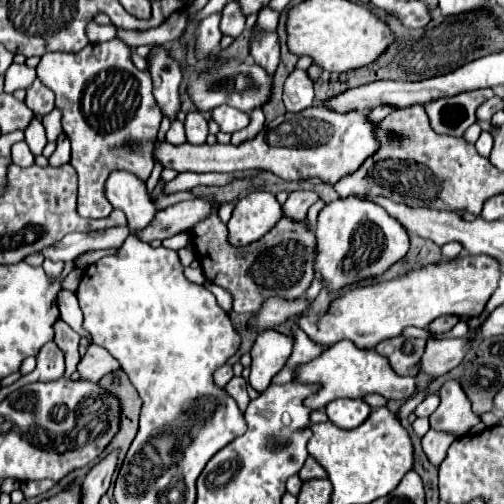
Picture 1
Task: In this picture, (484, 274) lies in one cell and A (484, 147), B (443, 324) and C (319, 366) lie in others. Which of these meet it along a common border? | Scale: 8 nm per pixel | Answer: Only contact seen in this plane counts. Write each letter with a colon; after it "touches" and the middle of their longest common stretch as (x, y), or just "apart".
A: apart
B: touches (443, 315)
C: touches (352, 343)

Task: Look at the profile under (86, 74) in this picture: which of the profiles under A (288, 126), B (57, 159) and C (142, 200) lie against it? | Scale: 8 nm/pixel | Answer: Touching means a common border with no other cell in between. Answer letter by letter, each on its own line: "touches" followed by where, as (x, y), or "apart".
A: touches (151, 150)
B: touches (69, 145)
C: touches (108, 177)

